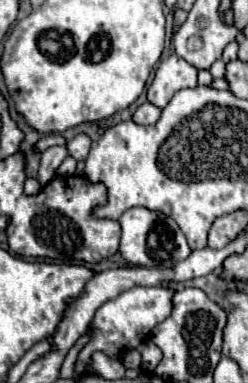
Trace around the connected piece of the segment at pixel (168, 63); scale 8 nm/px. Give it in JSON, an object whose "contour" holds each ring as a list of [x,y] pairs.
{"contour":[[[171,55],[163,59],[155,71],[155,79],[147,89],[147,99],[155,107],[163,109],[171,97],[185,87],[197,87],[197,69],[191,67],[185,59]]]}

